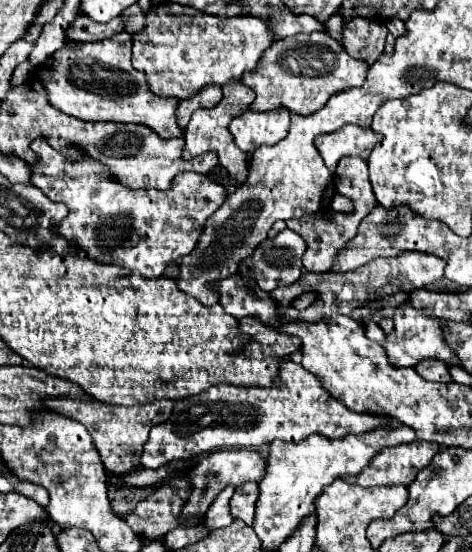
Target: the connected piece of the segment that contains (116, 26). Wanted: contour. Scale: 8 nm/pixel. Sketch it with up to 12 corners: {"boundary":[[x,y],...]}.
{"boundary":[[77,16],[65,30],[75,42],[103,40],[125,30],[125,20],[107,24]]}

